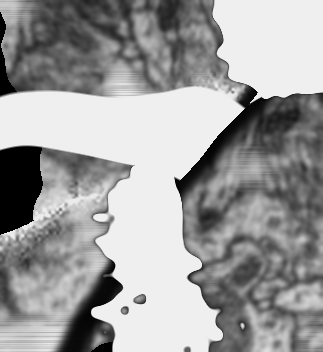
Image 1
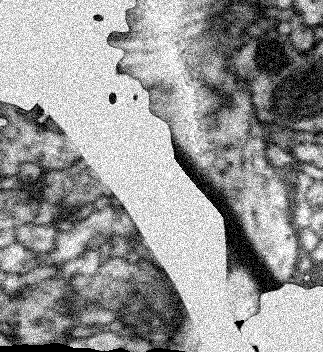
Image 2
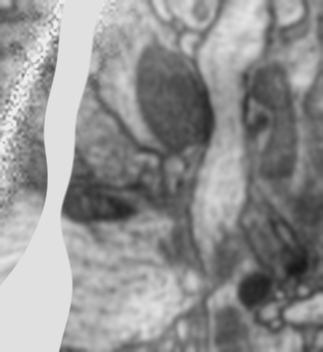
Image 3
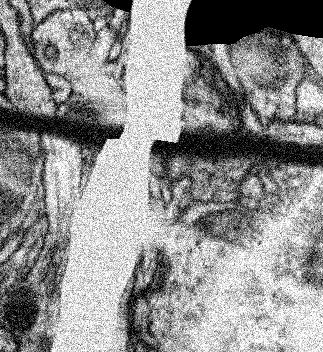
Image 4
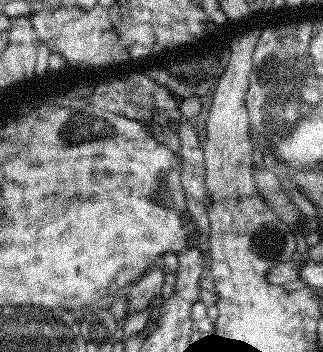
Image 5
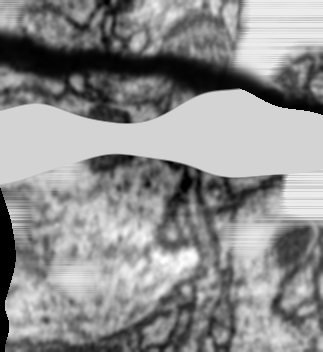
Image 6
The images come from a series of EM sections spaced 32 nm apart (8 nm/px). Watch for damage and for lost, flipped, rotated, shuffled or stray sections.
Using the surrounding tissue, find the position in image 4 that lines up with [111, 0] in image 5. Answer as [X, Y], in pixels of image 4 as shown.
[245, 121]

